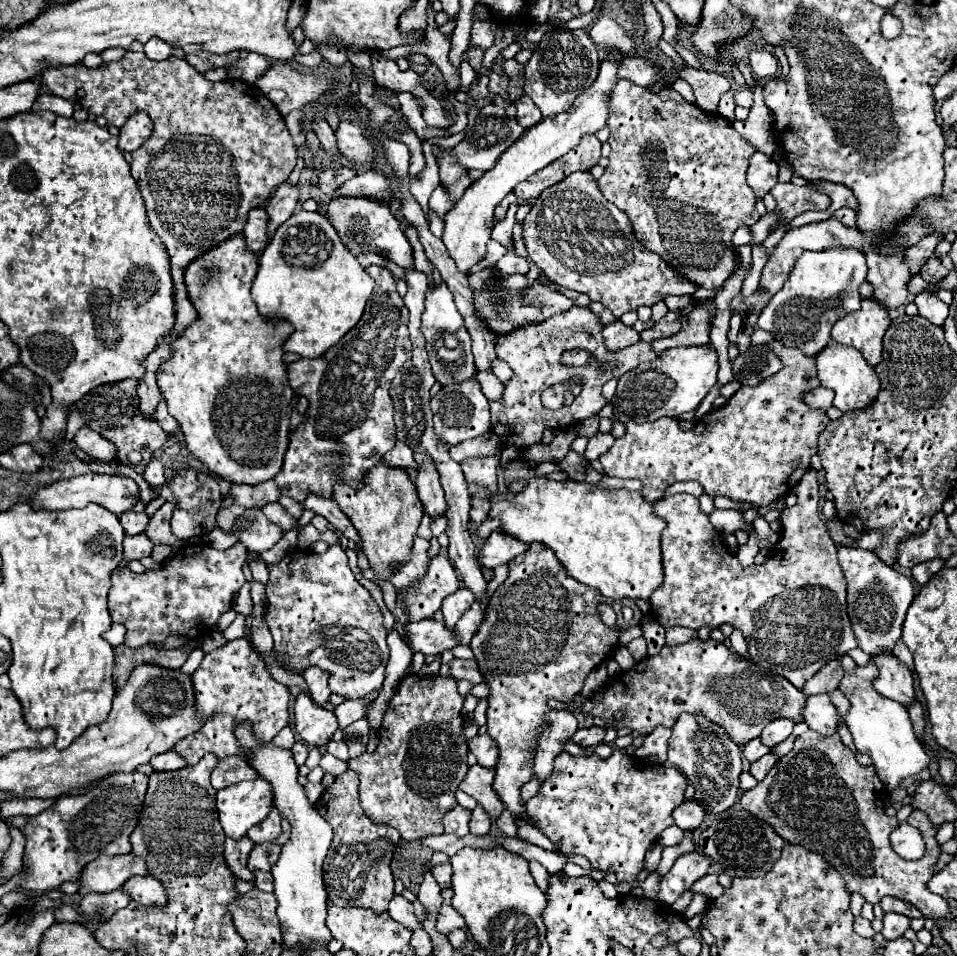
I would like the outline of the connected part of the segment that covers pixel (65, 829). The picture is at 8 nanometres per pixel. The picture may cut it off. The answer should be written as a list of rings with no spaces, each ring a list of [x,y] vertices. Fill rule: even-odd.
[[[140,771],[132,773],[110,773],[108,777],[100,779],[96,787],[82,795],[62,795],[54,801],[52,807],[42,811],[36,817],[28,817],[26,827],[22,833],[26,835],[26,849],[24,849],[24,861],[28,865],[28,877],[22,881],[20,887],[30,891],[52,891],[58,889],[64,881],[76,881],[82,873],[82,869],[94,861],[100,853],[106,855],[126,855],[130,853],[130,833],[136,827],[138,811],[144,801],[144,793],[148,787],[148,775]]]

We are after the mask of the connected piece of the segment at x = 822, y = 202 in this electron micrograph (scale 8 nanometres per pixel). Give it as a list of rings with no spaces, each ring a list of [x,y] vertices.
[[[778,183],[772,189],[772,195],[776,199],[776,209],[780,211],[782,223],[788,223],[792,217],[804,213],[804,211],[824,211],[831,204],[831,199],[826,193],[820,193],[816,185],[806,183],[802,187],[794,183]]]

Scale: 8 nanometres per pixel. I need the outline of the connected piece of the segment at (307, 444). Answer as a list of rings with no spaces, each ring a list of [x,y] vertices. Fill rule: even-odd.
[[[370,265],[366,271],[376,285],[356,327],[322,357],[298,359],[288,365],[290,387],[294,393],[304,395],[310,405],[298,429],[290,433],[284,465],[274,481],[282,495],[300,503],[308,493],[316,493],[320,497],[332,495],[334,463],[344,467],[340,477],[348,481],[348,485],[356,487],[362,475],[372,465],[380,463],[382,455],[390,451],[396,441],[390,385],[412,355],[412,343],[408,339],[408,309],[396,291],[392,273],[386,267]],[[330,455],[342,457],[338,461]]]

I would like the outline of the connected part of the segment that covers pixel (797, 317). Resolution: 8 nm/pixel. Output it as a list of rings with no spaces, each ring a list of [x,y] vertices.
[[[836,247],[836,249],[826,249],[826,251],[808,251],[808,253],[802,253],[800,259],[796,261],[796,265],[792,267],[792,273],[788,275],[784,287],[770,299],[768,307],[764,307],[764,313],[760,313],[760,317],[758,317],[758,327],[762,327],[764,331],[768,331],[768,333],[770,333],[774,339],[778,339],[782,345],[786,345],[786,347],[796,347],[796,349],[800,349],[804,355],[812,357],[812,355],[816,355],[818,351],[822,351],[822,349],[830,343],[830,329],[832,329],[832,325],[834,325],[840,317],[844,317],[844,315],[860,309],[862,297],[860,297],[860,291],[858,291],[858,289],[860,289],[860,285],[862,285],[864,281],[866,281],[866,259],[864,259],[864,253],[858,251],[858,249],[852,249],[852,247]]]

